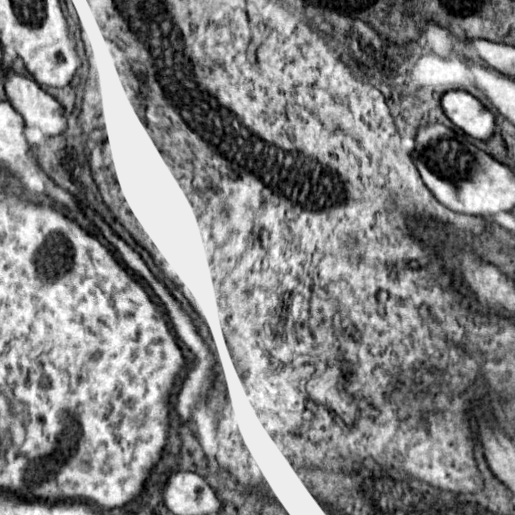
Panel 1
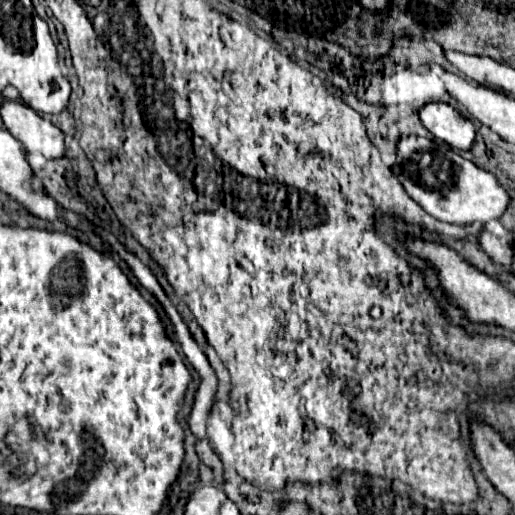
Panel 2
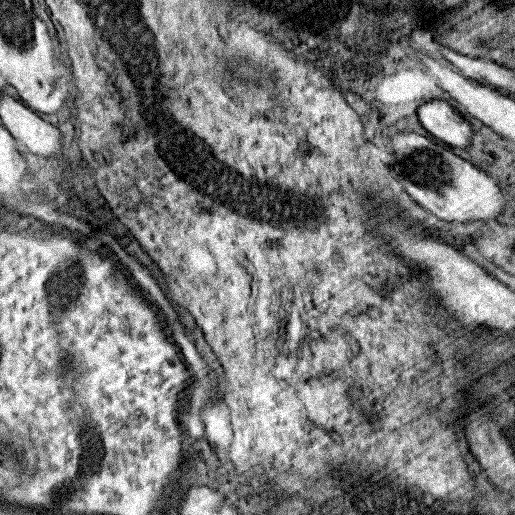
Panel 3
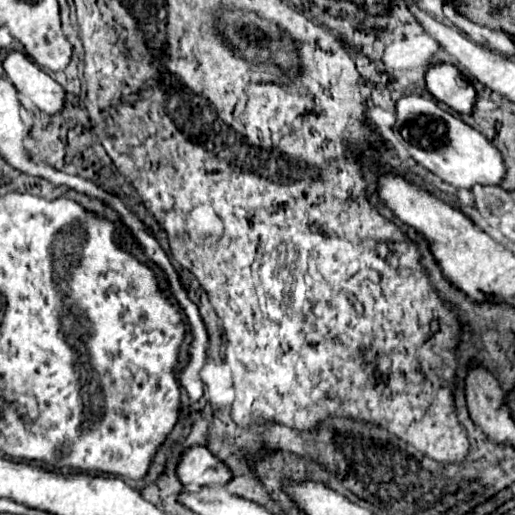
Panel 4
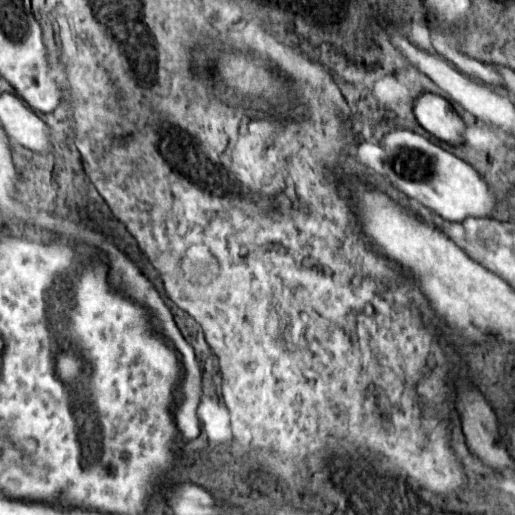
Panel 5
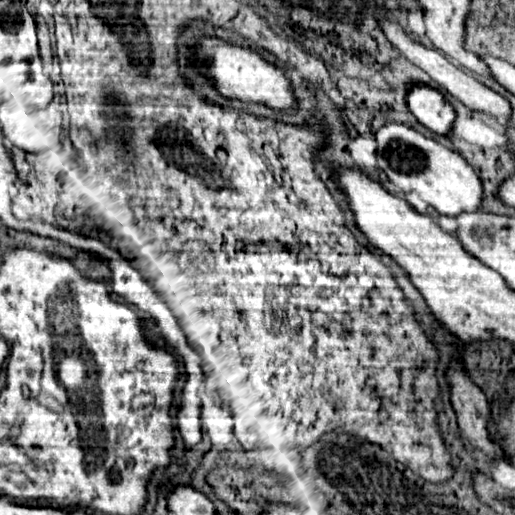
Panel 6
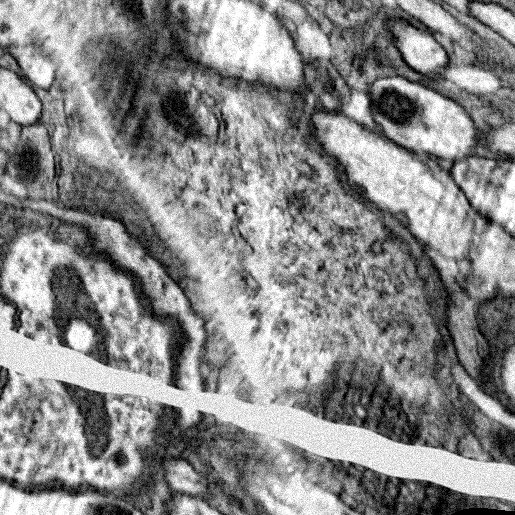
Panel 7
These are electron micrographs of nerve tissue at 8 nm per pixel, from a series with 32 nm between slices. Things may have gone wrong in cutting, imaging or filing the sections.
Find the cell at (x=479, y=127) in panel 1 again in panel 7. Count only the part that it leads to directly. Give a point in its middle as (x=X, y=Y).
(x=417, y=47)

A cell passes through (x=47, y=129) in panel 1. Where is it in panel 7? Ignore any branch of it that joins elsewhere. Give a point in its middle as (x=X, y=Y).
(x=9, y=93)

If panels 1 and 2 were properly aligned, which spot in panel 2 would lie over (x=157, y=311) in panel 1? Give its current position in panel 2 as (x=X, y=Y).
(x=167, y=331)

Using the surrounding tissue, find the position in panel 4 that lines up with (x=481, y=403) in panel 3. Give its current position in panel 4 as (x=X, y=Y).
(x=484, y=370)

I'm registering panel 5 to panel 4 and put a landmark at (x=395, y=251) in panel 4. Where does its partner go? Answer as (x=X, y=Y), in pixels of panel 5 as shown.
(x=390, y=286)

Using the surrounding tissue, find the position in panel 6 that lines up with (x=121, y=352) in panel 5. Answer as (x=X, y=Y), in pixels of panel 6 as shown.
(x=125, y=358)

